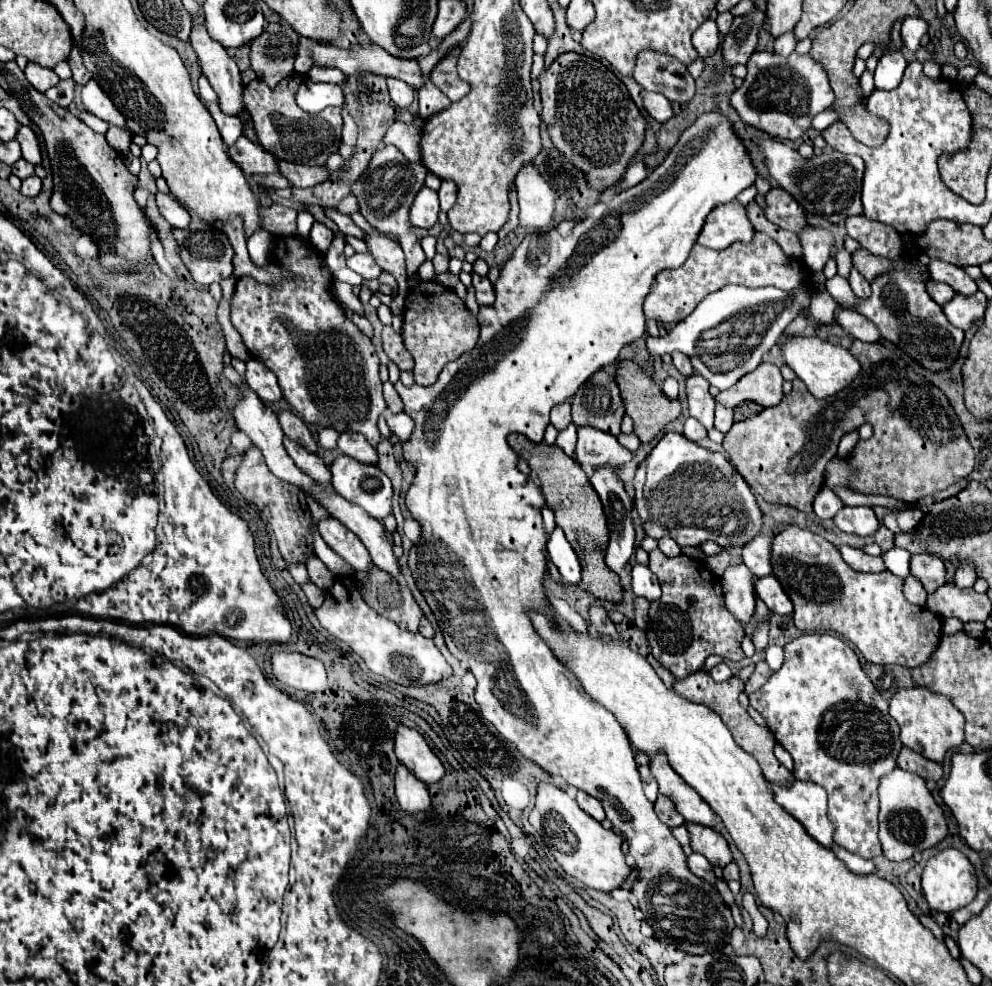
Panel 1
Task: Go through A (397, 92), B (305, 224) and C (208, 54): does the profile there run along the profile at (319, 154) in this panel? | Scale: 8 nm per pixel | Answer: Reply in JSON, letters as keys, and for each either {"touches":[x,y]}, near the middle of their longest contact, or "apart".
{"A":"apart","B":"apart","C":{"touches":[242,99]}}

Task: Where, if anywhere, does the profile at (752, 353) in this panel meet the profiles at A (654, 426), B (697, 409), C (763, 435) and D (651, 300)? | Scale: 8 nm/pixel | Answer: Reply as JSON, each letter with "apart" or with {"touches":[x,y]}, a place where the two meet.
{"A":"apart","B":{"touches":[703,378]},"C":"apart","D":{"touches":[746,287]}}

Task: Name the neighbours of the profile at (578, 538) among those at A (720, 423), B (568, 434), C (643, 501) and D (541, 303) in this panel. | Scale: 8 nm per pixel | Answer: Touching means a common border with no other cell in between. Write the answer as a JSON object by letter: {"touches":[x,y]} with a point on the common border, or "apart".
{"A":"apart","B":{"touches":[563,451]},"C":"apart","D":{"touches":[521,434]}}

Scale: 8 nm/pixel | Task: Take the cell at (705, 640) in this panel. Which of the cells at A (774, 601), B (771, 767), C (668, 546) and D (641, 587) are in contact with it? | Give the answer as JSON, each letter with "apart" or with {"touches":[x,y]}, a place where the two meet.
{"A":"apart","B":{"touches":[688,674]},"C":{"touches":[665,554]},"D":{"touches":[658,581]}}

